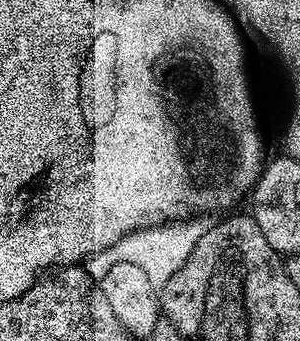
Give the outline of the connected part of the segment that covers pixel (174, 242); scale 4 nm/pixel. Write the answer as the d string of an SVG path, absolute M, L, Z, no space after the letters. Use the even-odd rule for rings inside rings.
M181 218L167 224L154 224L150 228L139 228L136 232L127 232L121 240L114 242L109 248L100 252L93 252L86 261L88 275L99 277L110 266L118 262L131 262L139 266L150 278L150 282L157 290L164 287L178 270L182 270L182 262L190 258L194 246L198 246L198 238L202 238L206 227L200 218Z

